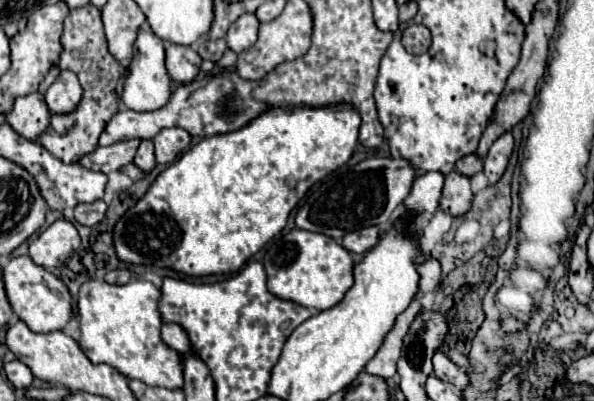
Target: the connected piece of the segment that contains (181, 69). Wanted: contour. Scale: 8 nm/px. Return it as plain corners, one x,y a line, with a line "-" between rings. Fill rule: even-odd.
170,45
166,49
166,69
174,81
188,83
194,81
194,77
200,73
202,57
198,51
186,45

